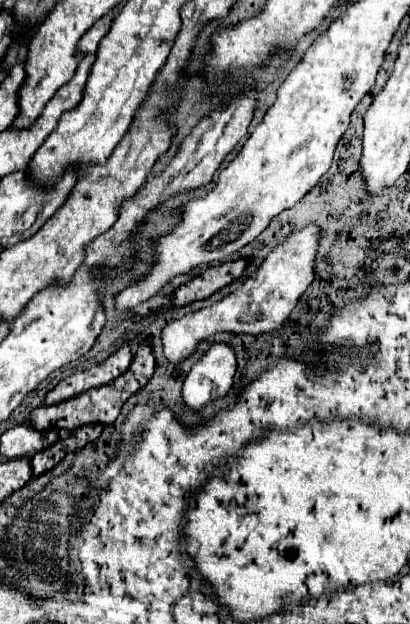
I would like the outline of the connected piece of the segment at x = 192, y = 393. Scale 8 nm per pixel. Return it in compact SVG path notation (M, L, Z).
M213 343L191 367L183 383L183 399L191 409L215 401L233 387L235 351L229 343Z

